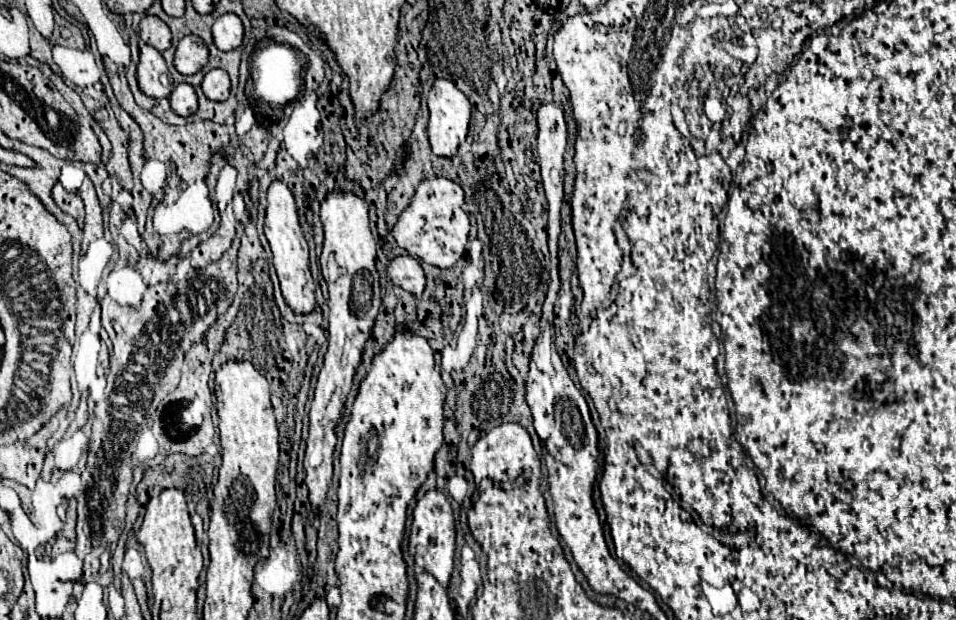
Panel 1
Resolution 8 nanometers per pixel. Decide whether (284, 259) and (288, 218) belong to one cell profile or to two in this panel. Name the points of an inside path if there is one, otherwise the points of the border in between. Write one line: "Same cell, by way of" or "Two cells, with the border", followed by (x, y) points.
Same cell, by way of (284, 239)

